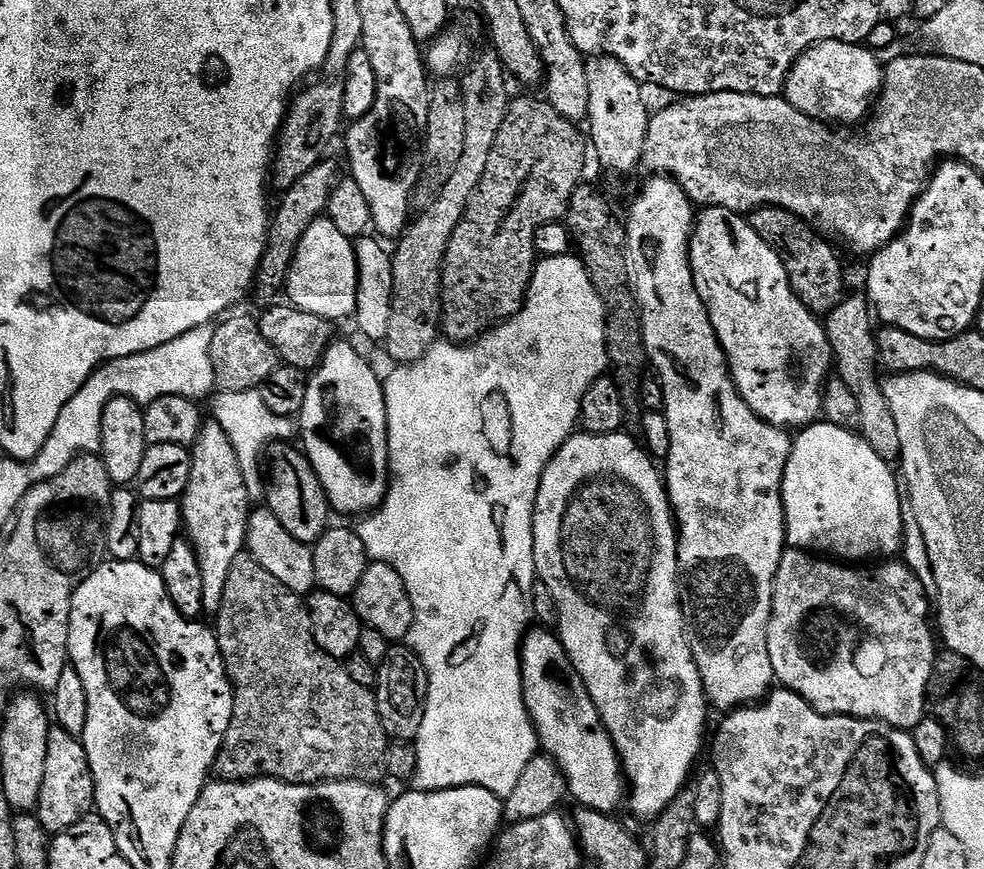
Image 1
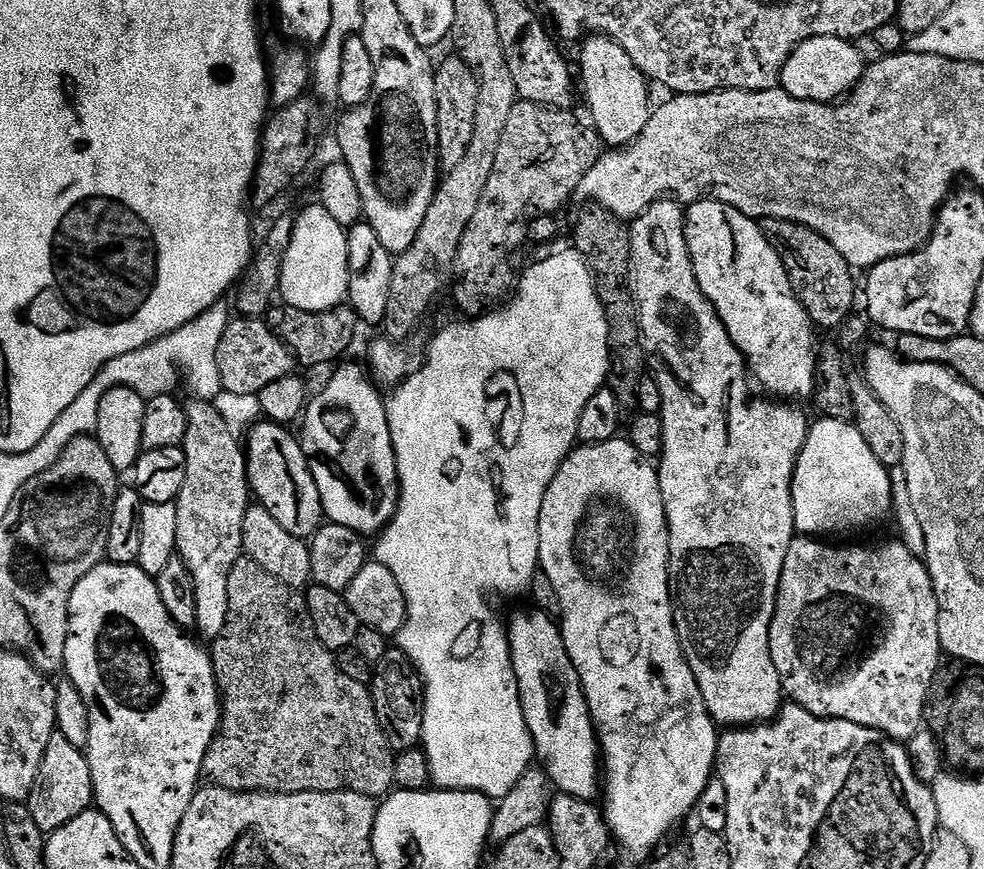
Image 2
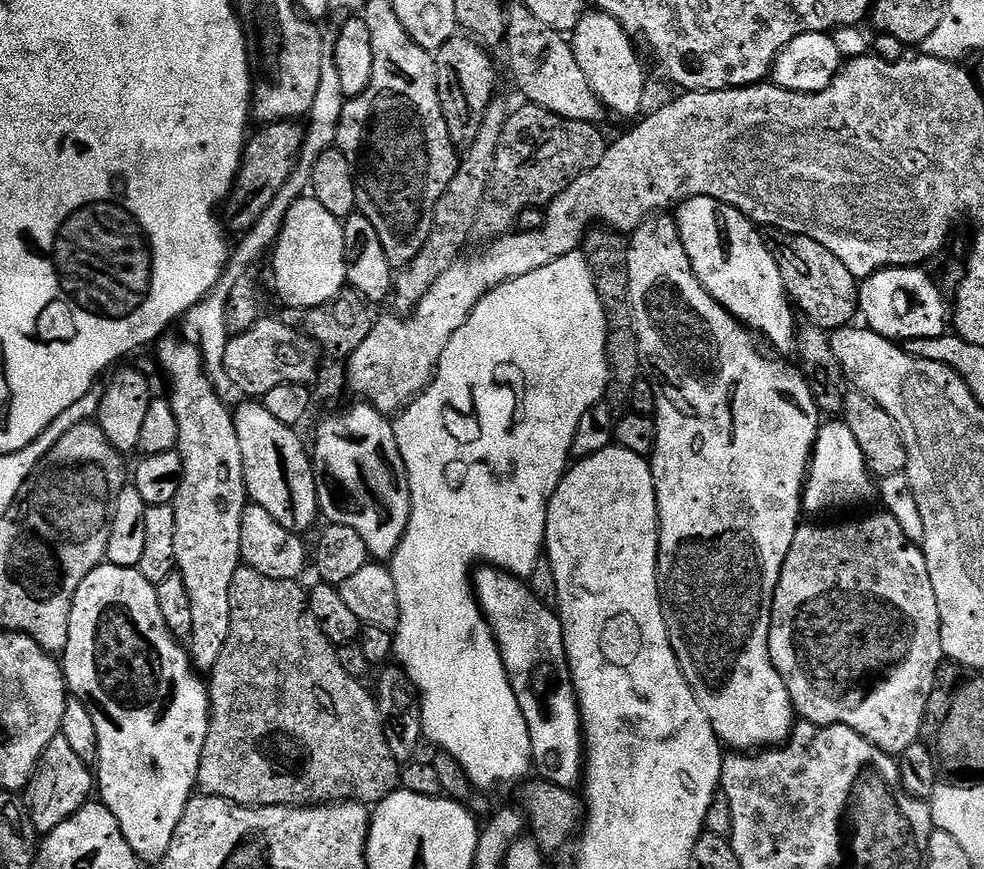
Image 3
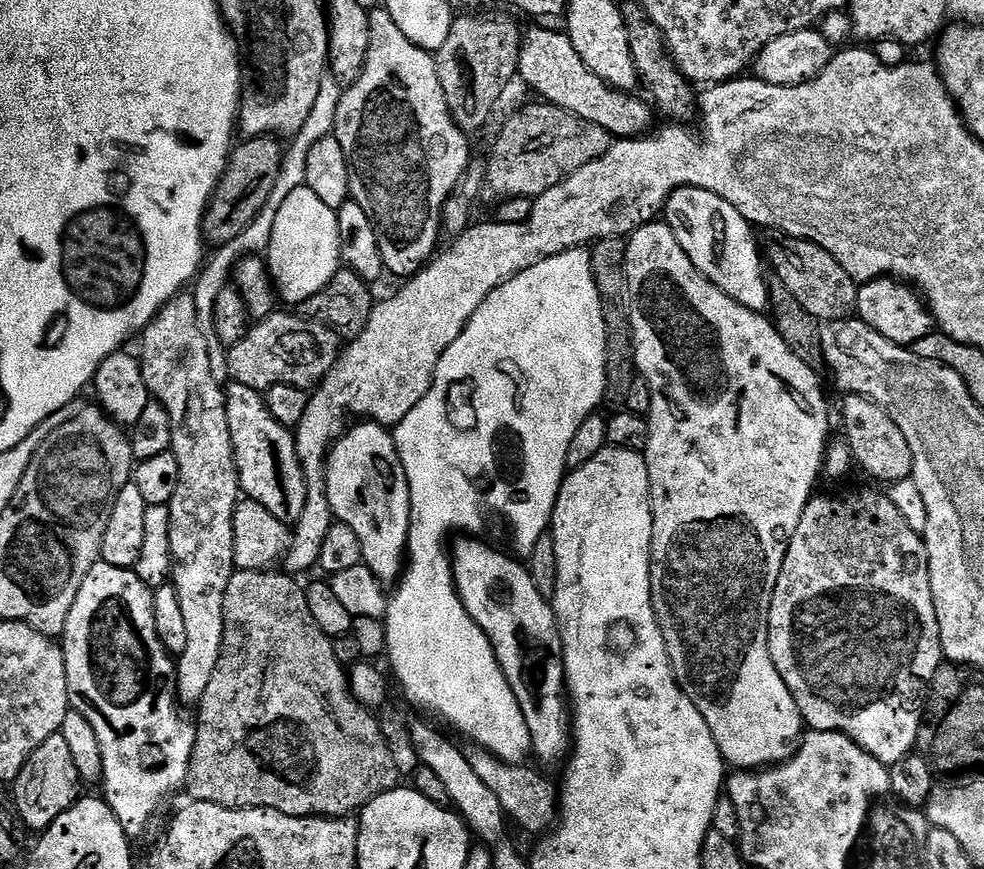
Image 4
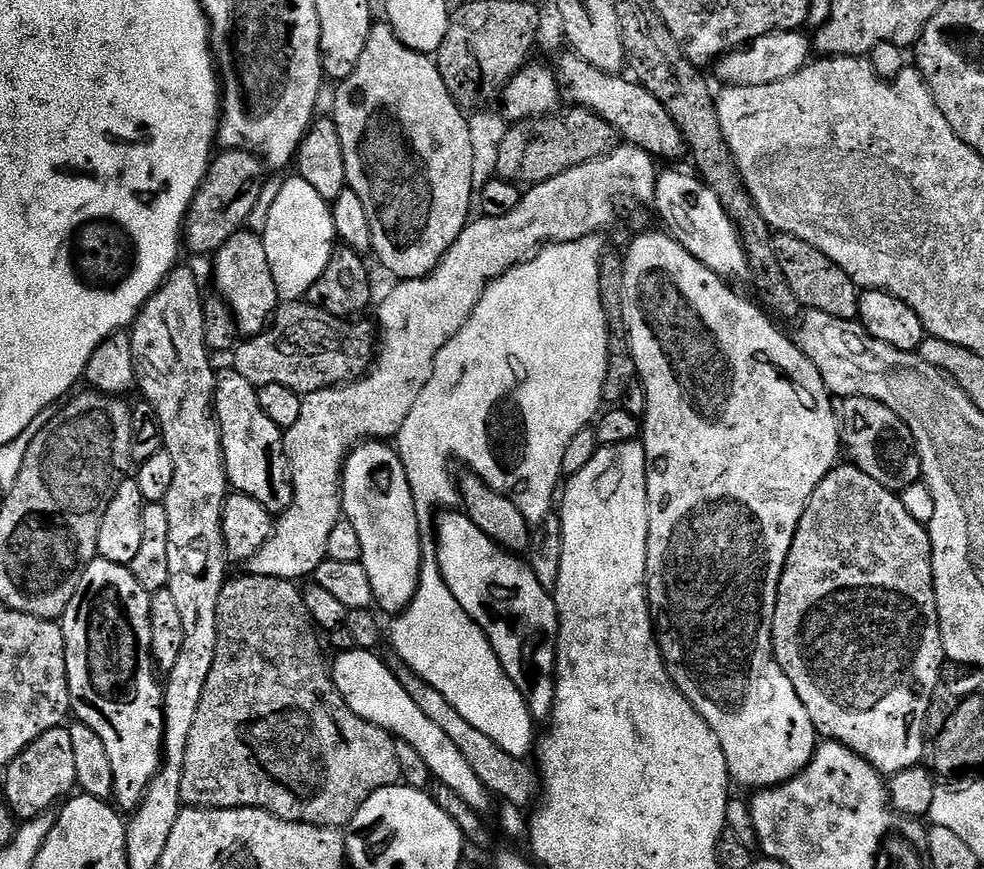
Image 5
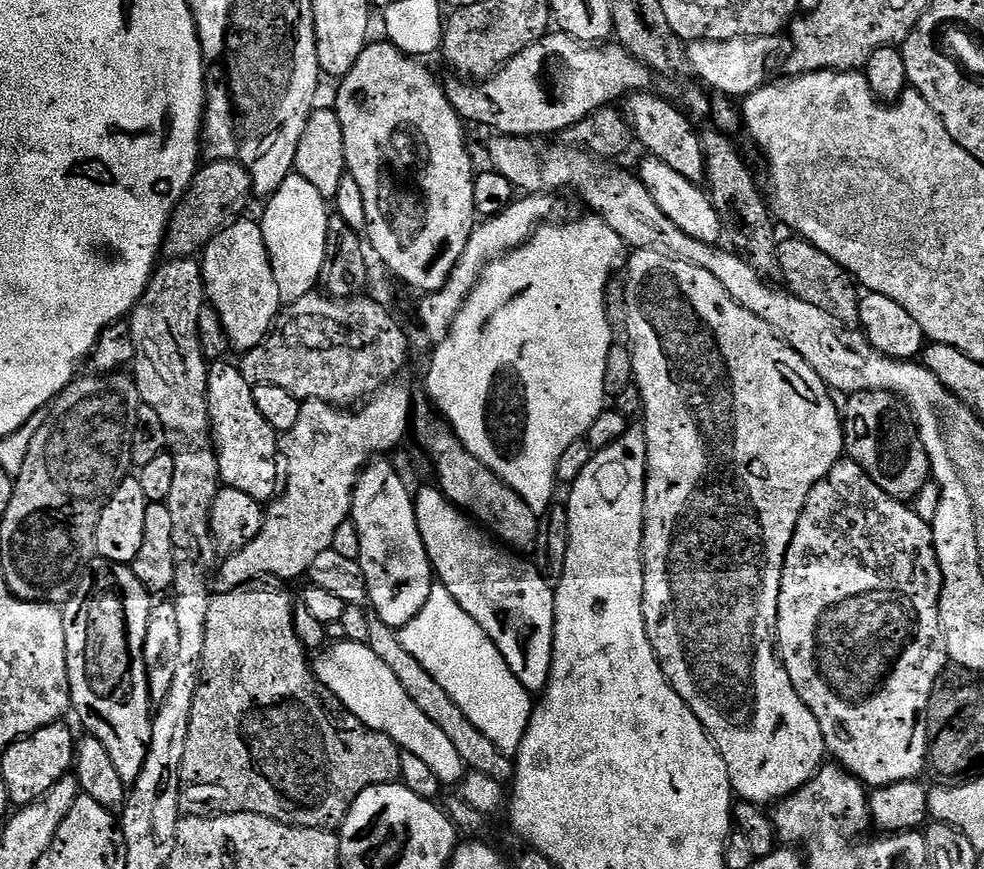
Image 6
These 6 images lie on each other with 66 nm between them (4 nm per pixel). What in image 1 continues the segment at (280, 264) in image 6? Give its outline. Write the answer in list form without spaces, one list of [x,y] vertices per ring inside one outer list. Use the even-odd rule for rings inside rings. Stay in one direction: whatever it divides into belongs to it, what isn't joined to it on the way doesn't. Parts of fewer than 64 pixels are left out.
[[[326,218],[314,221],[306,234],[302,234],[302,242],[298,242],[296,257],[288,271],[286,296],[289,296],[291,307],[333,322],[347,316],[349,319],[356,311],[358,286],[359,270],[353,241],[348,240],[346,234],[341,234],[334,222]]]

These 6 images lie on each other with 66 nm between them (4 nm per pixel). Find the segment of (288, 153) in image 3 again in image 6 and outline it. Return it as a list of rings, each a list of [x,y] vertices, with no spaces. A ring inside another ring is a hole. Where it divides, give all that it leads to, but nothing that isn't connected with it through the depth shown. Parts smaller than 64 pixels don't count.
[[[214,160],[197,167],[190,186],[184,192],[184,199],[176,205],[172,217],[168,219],[163,255],[170,260],[199,257],[206,245],[243,213],[240,211],[253,196],[250,174],[240,164],[232,160]]]

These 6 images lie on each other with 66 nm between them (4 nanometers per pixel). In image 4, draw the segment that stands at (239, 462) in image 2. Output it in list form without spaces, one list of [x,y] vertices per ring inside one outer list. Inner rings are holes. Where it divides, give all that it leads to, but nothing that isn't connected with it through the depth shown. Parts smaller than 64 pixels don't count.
[[[192,294],[175,296],[152,323],[144,329],[144,377],[149,393],[155,403],[160,404],[170,414],[172,423],[172,447],[170,451],[178,458],[178,490],[168,504],[170,510],[170,550],[172,551],[172,575],[178,590],[178,602],[186,621],[188,642],[186,650],[176,660],[176,694],[181,705],[199,705],[206,686],[218,666],[224,641],[224,599],[226,586],[237,571],[234,562],[234,510],[242,499],[240,479],[234,458],[234,446],[230,442],[230,422],[228,421],[228,397],[221,381],[217,380],[210,366],[208,353],[209,337],[204,336],[205,325],[200,323],[196,309],[196,298]]]

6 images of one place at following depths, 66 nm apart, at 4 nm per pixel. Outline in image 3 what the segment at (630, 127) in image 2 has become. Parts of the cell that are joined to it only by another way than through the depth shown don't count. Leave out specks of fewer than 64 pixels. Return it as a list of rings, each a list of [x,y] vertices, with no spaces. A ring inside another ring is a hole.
[[[589,10],[578,22],[575,32],[571,33],[570,43],[574,50],[574,58],[578,58],[578,66],[582,66],[582,74],[590,82],[596,97],[603,102],[605,109],[616,116],[641,115],[640,107],[644,104],[644,68],[640,65],[640,56],[636,53],[633,37],[615,18],[607,16],[599,10]]]

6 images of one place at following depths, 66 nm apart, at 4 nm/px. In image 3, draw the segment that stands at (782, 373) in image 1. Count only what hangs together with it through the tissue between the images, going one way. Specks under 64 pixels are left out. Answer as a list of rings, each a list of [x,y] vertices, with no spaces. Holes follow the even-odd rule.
[[[695,196],[689,200],[680,201],[674,212],[674,219],[678,226],[678,234],[682,238],[682,246],[690,258],[690,266],[694,270],[698,282],[702,282],[704,289],[735,320],[740,321],[757,337],[763,338],[765,336],[778,351],[791,353],[796,346],[798,316],[794,311],[792,301],[788,299],[784,279],[778,270],[778,262],[764,245],[761,229],[753,224],[747,216],[743,216],[734,206],[723,204],[714,198],[706,198],[705,196]]]

